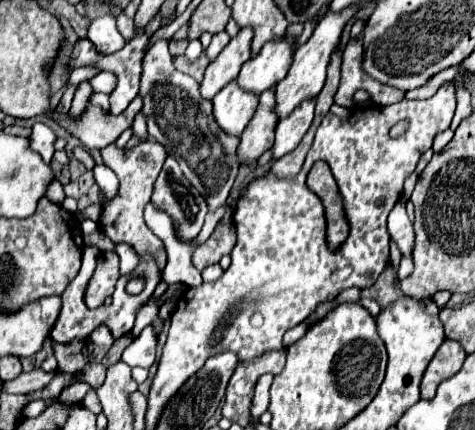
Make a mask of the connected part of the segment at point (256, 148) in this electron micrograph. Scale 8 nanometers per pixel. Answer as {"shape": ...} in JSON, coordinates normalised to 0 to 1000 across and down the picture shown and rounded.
{"shape":[[[577,209],[552,214],[535,274],[505,312],[505,340],[501,340],[505,377],[535,377],[539,367],[552,363],[556,349],[573,344],[577,298],[585,288],[585,265],[577,260],[577,247],[581,247]]]}

